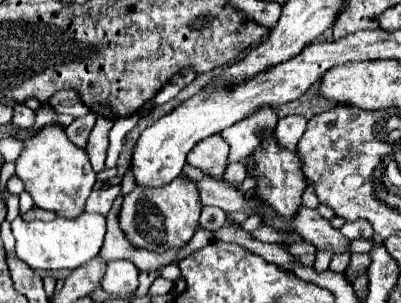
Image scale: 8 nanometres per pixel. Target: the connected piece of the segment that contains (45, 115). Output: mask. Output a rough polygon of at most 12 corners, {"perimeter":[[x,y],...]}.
{"perimeter":[[46,103],[36,111],[32,129],[50,125],[58,119],[58,113]]}

